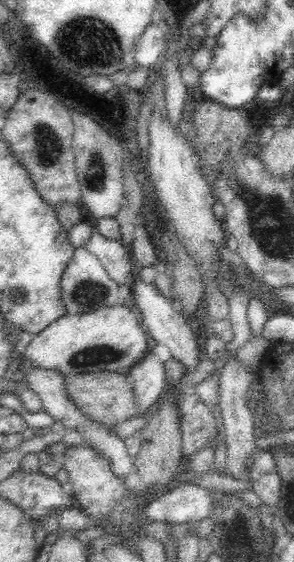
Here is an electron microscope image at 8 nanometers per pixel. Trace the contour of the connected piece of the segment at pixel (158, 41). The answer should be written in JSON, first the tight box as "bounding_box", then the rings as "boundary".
{"bounding_box":[134,24,166,66],"boundary":[[[149,24],[136,43],[134,51],[136,66],[155,65],[165,49],[166,36],[163,24]]]}

